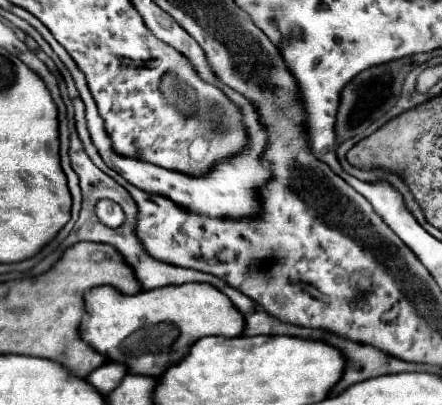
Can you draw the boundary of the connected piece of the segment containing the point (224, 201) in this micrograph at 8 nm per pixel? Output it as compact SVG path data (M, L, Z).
M45 31L41 33L43 39L51 45L51 49L57 53L57 57L65 63L65 67L69 69L69 73L73 75L75 79L75 85L77 85L77 91L85 103L85 119L87 119L87 129L91 133L91 141L93 145L97 147L99 155L103 157L103 161L115 169L119 175L123 175L129 183L141 187L143 191L151 191L151 193L161 193L165 197L169 197L171 201L177 201L181 207L193 211L193 213L205 213L205 215L211 215L211 217L245 217L245 213L251 213L253 209L257 209L257 201L253 201L253 193L257 193L257 185L263 185L267 179L269 179L269 169L267 165L261 161L261 151L263 151L263 145L265 145L265 131L261 129L261 123L257 121L257 113L253 109L253 105L249 101L245 101L245 97L239 97L239 93L225 93L229 101L233 101L241 115L243 115L243 125L245 125L245 133L247 133L247 149L239 155L239 161L237 163L229 163L229 171L225 171L221 167L221 161L215 161L217 169L215 169L215 175L185 175L181 171L173 171L173 169L163 169L163 167L157 167L153 163L145 163L141 159L129 159L129 157L121 157L117 153L113 153L113 147L111 147L111 139L103 127L103 119L97 111L97 105L91 97L91 91L87 87L87 81L85 81L85 75L81 73L81 69L75 65L75 61L69 57L69 53L55 41L55 37L51 35L51 31Z

